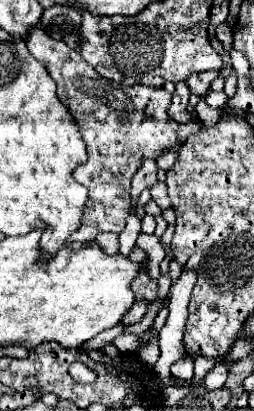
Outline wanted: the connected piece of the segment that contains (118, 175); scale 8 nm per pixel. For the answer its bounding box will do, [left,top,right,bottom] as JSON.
[26,28,200,242]

